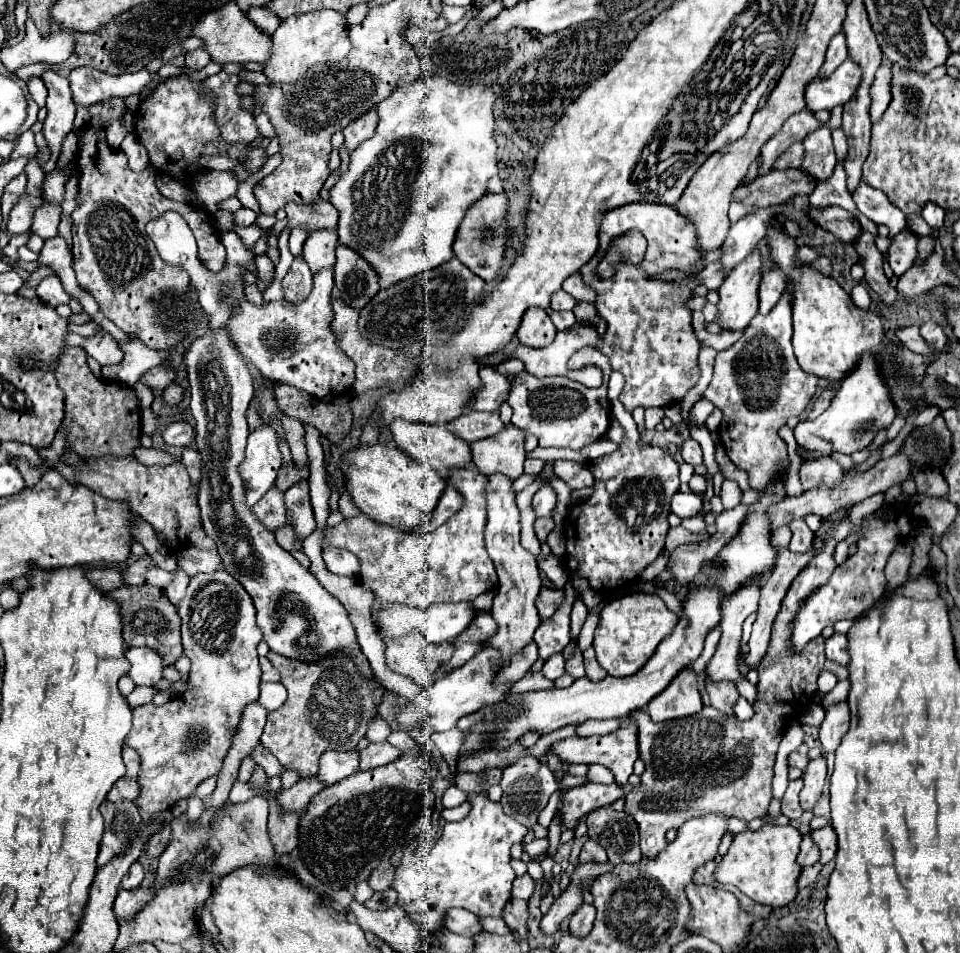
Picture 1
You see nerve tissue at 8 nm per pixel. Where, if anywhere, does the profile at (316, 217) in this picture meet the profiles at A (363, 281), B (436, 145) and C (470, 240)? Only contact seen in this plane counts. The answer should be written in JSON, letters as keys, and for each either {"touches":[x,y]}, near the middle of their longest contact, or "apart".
{"A":"apart","B":{"touches":[338,212]},"C":"apart"}

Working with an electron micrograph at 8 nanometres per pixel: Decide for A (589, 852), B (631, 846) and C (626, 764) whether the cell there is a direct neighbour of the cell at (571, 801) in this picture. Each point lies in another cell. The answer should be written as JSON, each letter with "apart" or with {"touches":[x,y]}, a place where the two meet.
{"A":"apart","B":{"touches":[597,809]},"C":{"touches":[620,783]}}

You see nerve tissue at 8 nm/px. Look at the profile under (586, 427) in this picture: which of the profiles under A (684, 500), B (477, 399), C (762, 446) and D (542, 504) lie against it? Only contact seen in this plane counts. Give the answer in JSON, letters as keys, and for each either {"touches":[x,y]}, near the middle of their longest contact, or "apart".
{"A":"apart","B":{"touches":[508,390]},"C":"apart","D":"apart"}

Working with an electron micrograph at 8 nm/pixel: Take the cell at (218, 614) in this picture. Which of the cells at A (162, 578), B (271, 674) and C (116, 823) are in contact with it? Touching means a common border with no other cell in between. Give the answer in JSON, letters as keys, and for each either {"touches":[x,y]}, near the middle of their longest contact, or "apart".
{"A":"apart","B":{"touches":[260,668]},"C":{"touches":[139,809]}}

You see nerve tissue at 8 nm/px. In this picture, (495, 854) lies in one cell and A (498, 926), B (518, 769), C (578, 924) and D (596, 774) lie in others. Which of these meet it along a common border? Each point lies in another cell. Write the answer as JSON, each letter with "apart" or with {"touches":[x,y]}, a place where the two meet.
{"A":{"touches":[491,916]},"B":{"touches":[511,817]},"C":"apart","D":"apart"}

